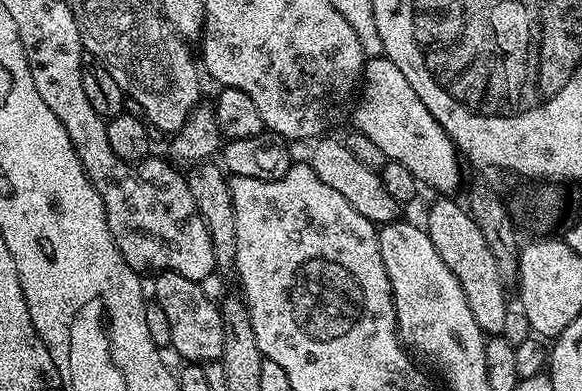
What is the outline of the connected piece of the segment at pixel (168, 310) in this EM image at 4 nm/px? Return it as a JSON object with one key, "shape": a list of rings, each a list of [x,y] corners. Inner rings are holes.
{"shape":[[[162,271],[156,276],[151,287],[152,298],[163,309],[167,322],[171,325],[171,341],[169,347],[182,355],[185,363],[202,365],[220,360],[223,353],[223,321],[221,308],[216,302],[209,300],[201,283],[191,281],[174,271]]]}

